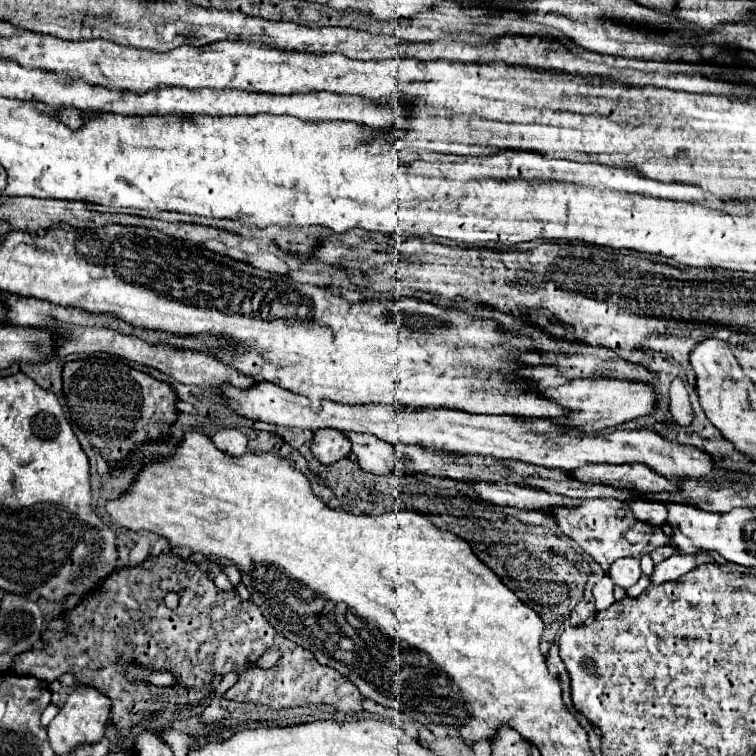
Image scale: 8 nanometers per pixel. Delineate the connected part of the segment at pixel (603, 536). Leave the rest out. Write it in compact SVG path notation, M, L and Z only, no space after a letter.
M610 498L582 500L580 508L572 510L562 508L552 512L552 516L558 520L560 530L568 538L572 538L586 554L590 554L594 562L602 566L604 572L608 572L612 562L618 558L640 556L652 536L652 526L646 526L646 522L638 522L638 518L634 518L634 514L630 512L630 506L620 500L610 500Z

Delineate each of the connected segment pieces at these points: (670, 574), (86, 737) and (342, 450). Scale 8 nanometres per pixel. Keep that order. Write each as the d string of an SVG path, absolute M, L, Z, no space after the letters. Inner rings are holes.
M674 554L668 560L660 562L654 566L654 572L650 574L650 582L652 584L664 584L664 582L674 582L676 578L680 578L682 574L694 570L696 566L700 566L702 562L698 560L698 556L690 556L690 554Z
M88 686L74 688L68 694L68 698L66 698L64 706L60 708L60 712L56 714L56 718L48 724L48 738L50 738L52 750L56 754L68 754L78 744L98 742L104 736L108 718L110 718L110 698L108 696L104 696L96 688L88 688Z
M316 430L310 452L320 464L328 466L350 454L350 442L346 442L346 438L342 438L342 432L338 430Z

